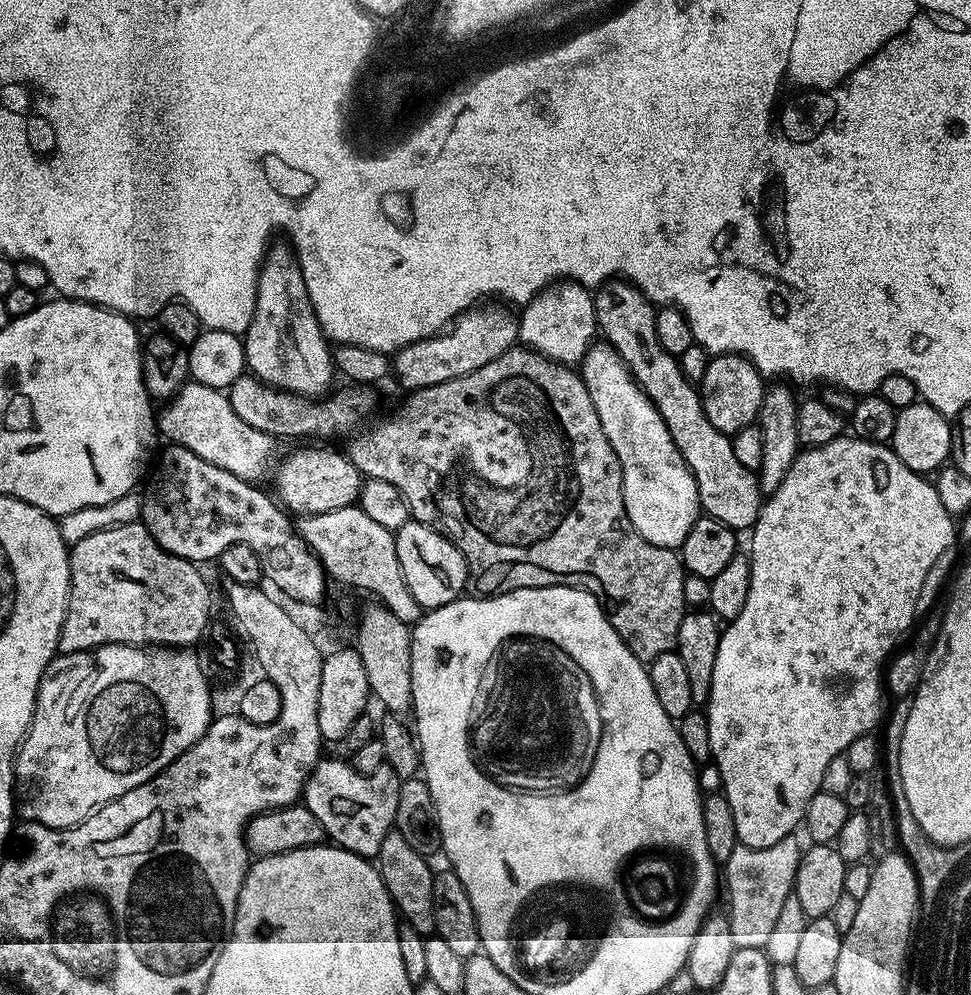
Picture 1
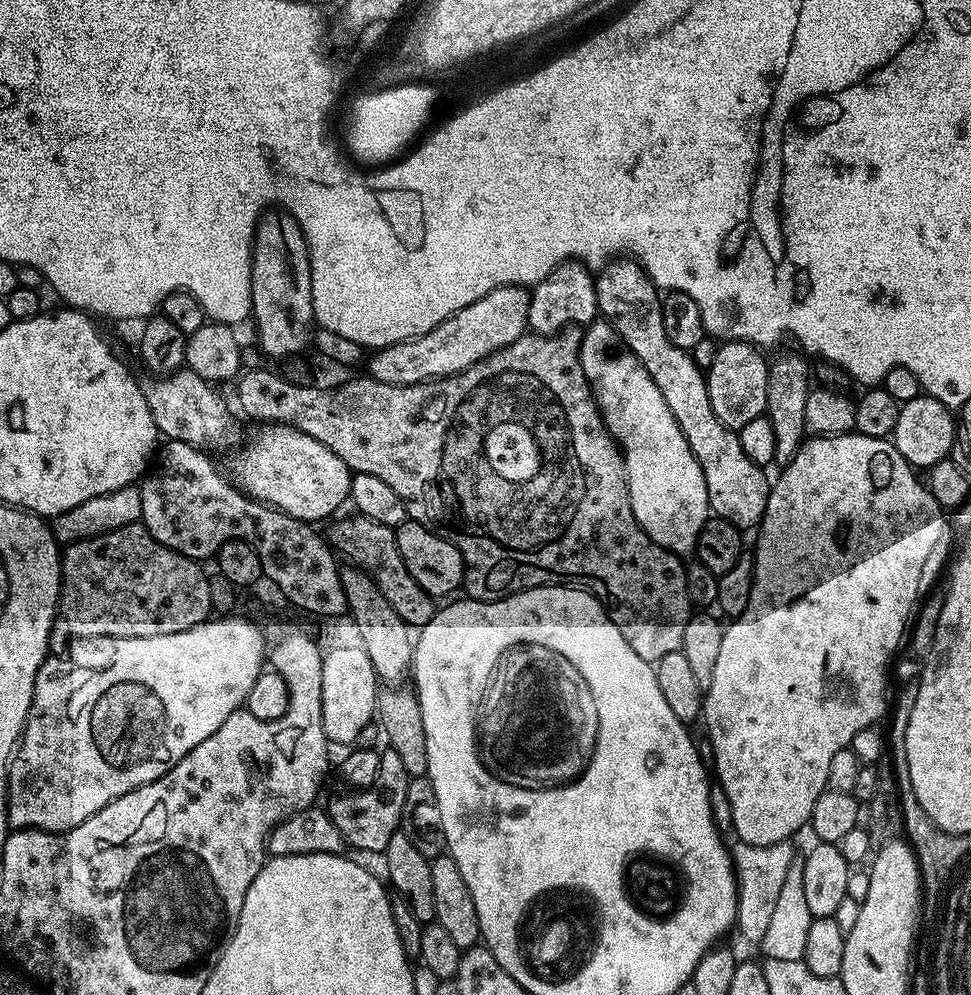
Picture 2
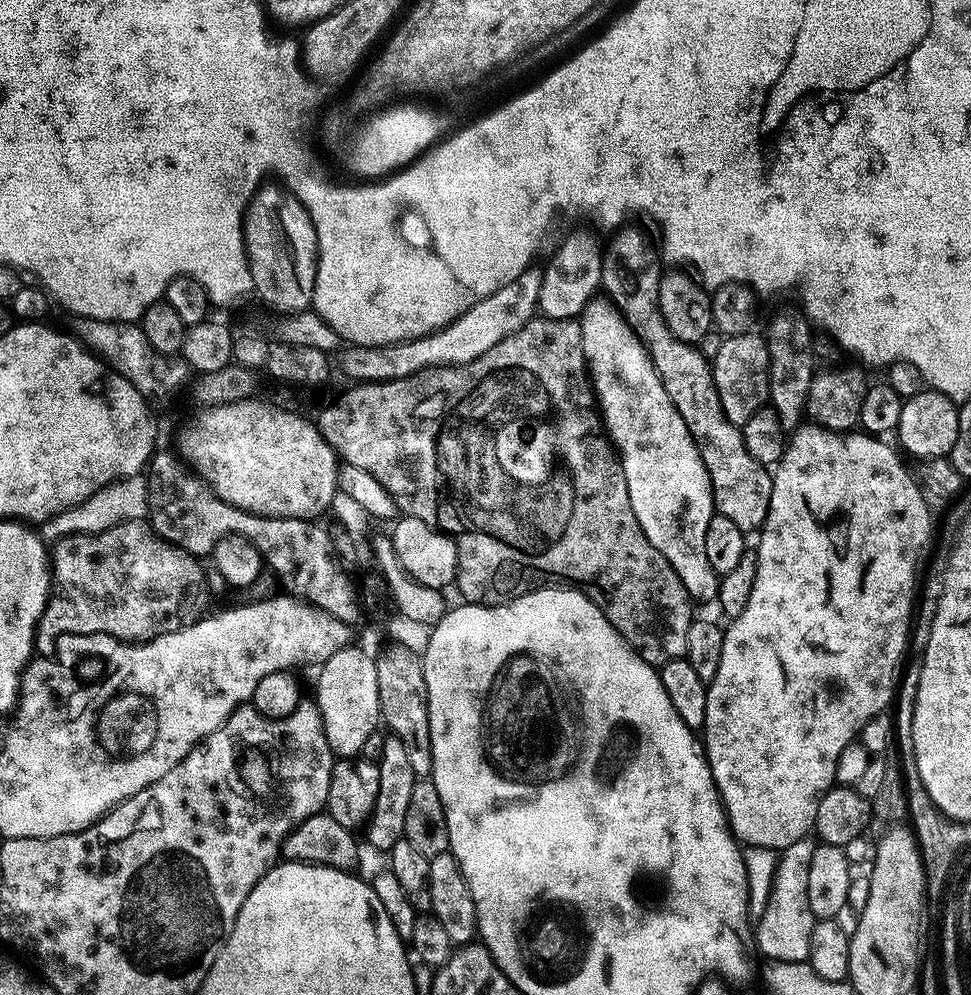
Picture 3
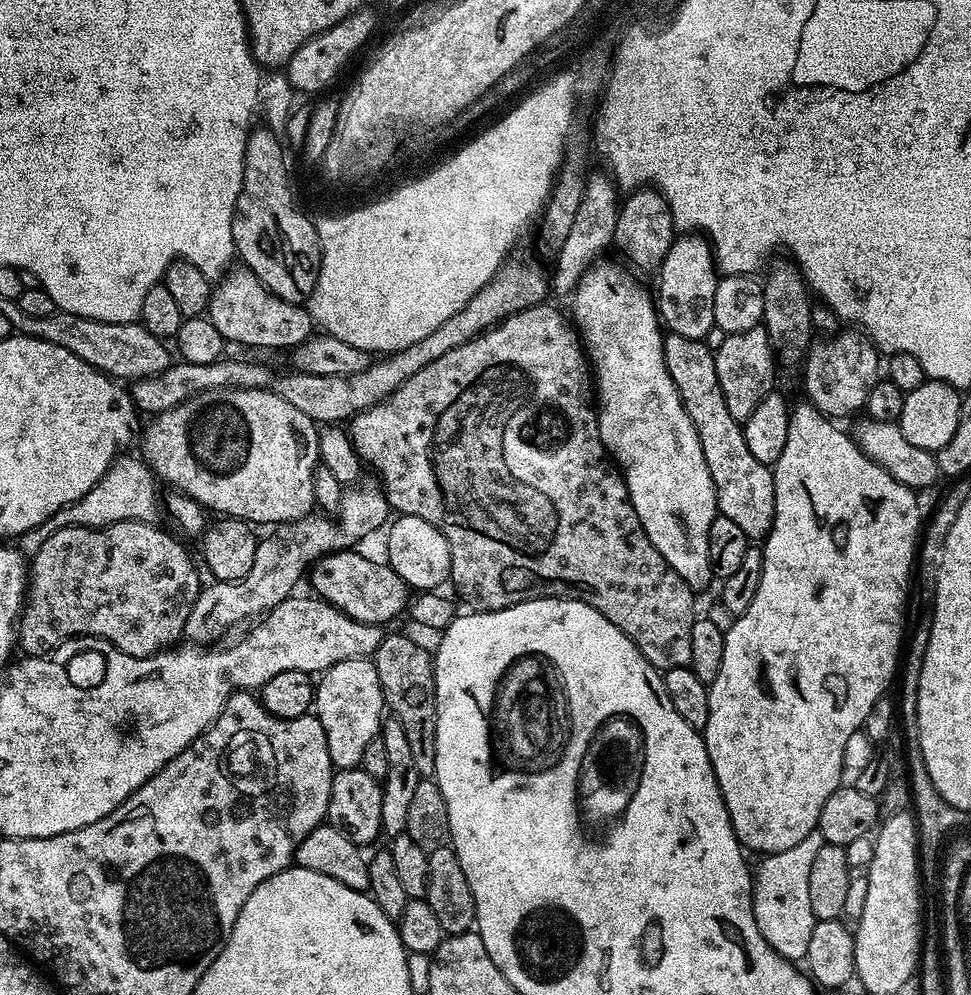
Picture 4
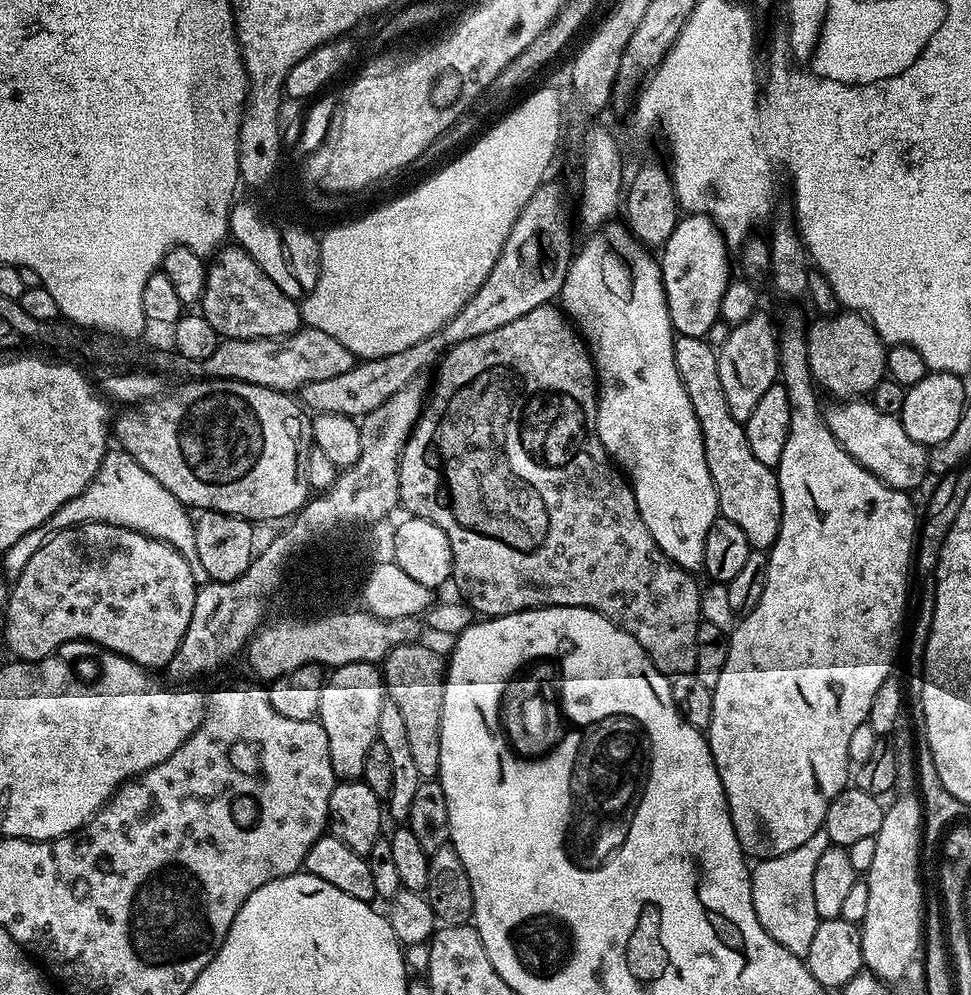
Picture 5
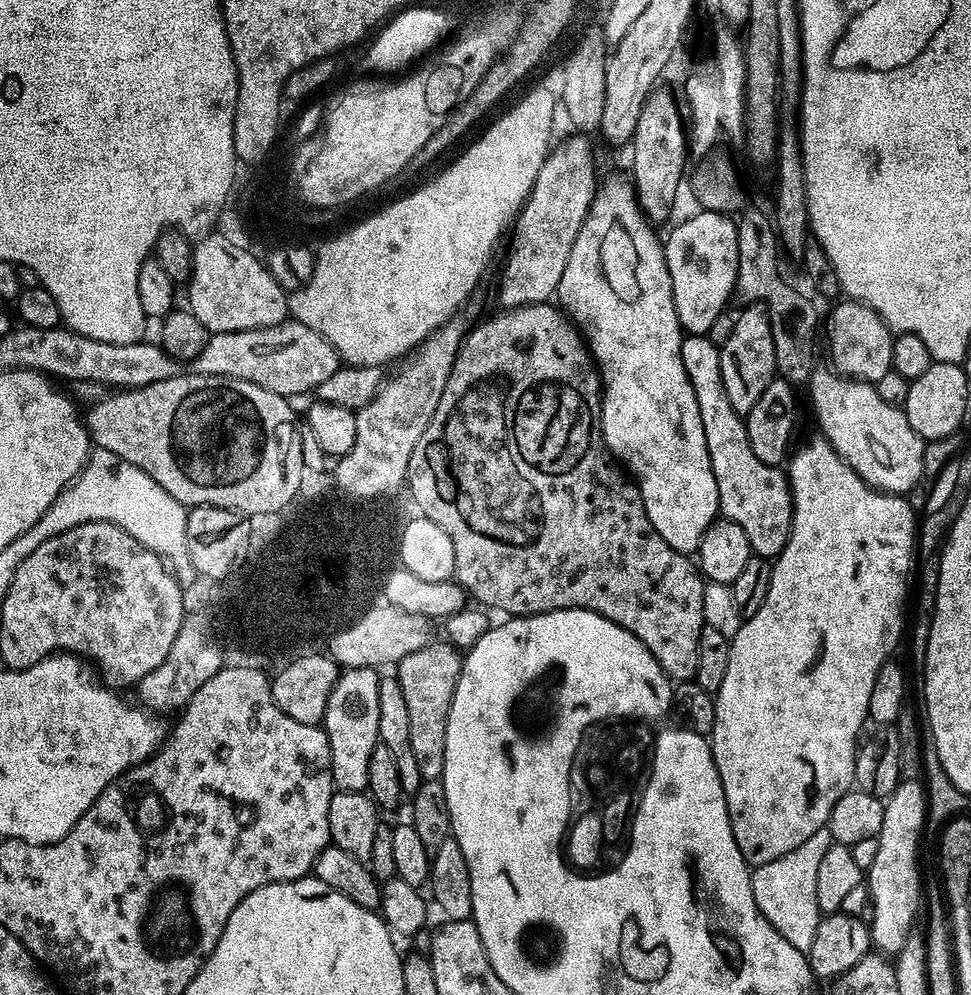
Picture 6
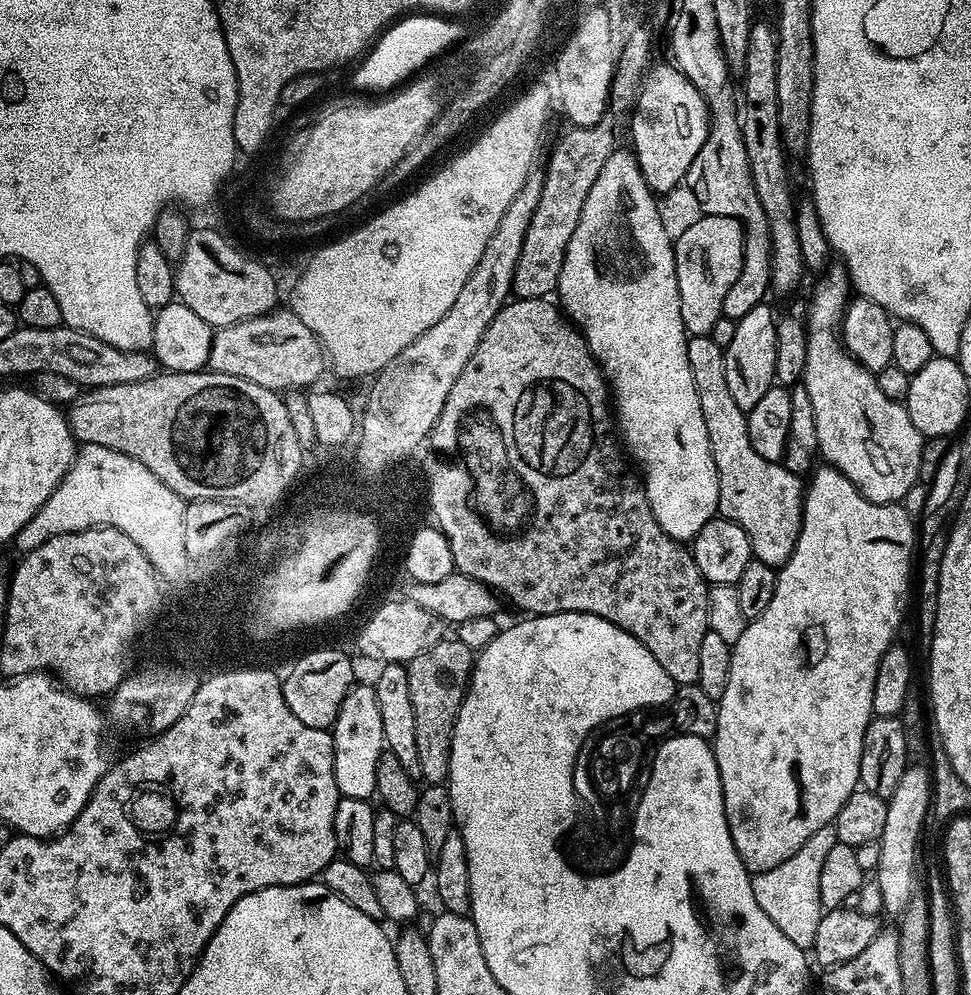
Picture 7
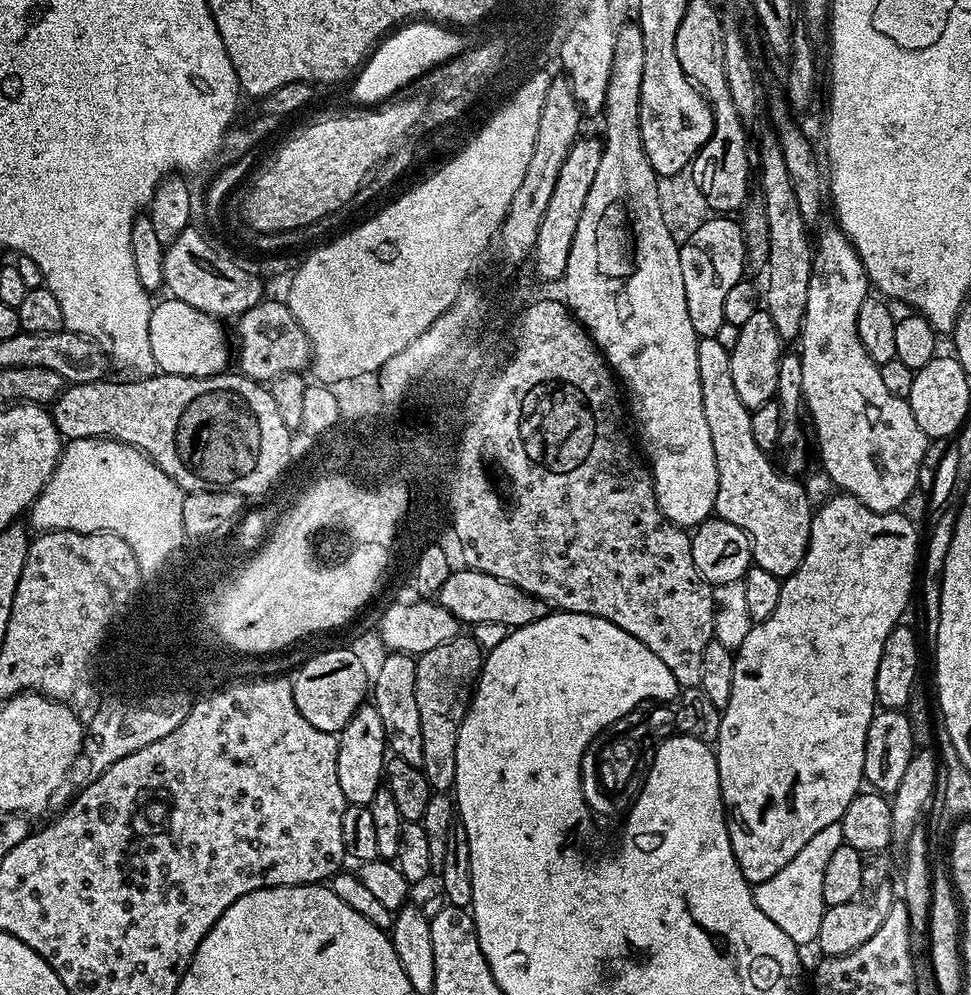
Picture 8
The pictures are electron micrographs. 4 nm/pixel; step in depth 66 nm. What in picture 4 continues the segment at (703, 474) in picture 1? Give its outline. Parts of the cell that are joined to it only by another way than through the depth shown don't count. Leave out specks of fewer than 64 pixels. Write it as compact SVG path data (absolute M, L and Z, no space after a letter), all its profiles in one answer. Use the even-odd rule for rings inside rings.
M651 186L629 191L625 196L628 197L625 200L623 197L616 214L612 244L625 256L623 259L633 269L641 268L644 272L655 273L678 235L676 223L670 214L670 206L664 200L663 194ZM665 335L664 357L666 370L670 370L670 378L674 378L674 386L682 398L682 406L686 406L686 414L690 414L690 422L698 430L698 442L702 442L702 454L706 458L706 466L710 466L710 478L716 487L716 507L719 515L730 518L746 534L749 541L760 542L767 536L774 522L774 478L772 468L758 462L750 449L746 447L746 438L741 421L730 414L726 407L726 398L722 398L722 386L718 386L718 370L713 349L704 345L703 340L691 340L681 336Z

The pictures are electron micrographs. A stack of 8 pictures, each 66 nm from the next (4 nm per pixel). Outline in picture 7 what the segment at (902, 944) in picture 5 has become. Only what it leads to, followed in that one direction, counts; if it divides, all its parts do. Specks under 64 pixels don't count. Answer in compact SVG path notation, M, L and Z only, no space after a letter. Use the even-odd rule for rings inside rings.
M909 763L894 794L887 797L886 827L878 841L880 857L876 860L876 884L880 887L880 900L892 918L899 917L910 902L916 884L916 847L920 844L920 831L924 819L929 819L932 807L932 774L923 763ZM916 884L916 885L915 885Z

